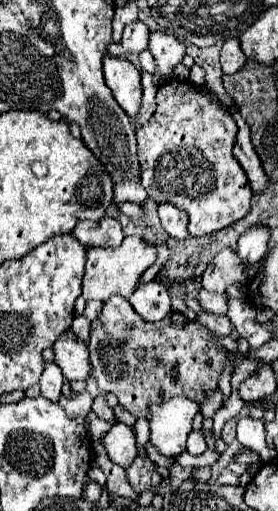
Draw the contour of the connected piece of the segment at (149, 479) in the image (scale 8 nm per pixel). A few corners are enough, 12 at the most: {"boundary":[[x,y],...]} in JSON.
{"boundary":[[143,456],[127,468],[137,494],[159,490],[155,464]]}

